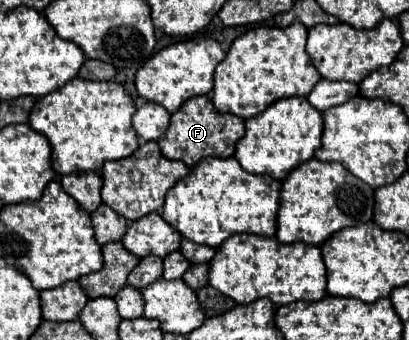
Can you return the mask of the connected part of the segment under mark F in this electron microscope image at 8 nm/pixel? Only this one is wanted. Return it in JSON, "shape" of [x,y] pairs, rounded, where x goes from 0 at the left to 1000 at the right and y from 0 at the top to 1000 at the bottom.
{"shape":[[[474,282],[469,294],[455,294],[435,329],[421,335],[416,371],[391,400],[386,424],[391,441],[406,465],[416,471],[445,471],[469,494],[484,471],[504,459],[533,459],[533,465],[557,465],[572,453],[577,412],[597,400],[597,353],[572,341],[572,335],[538,335],[528,329],[513,282]]]}

